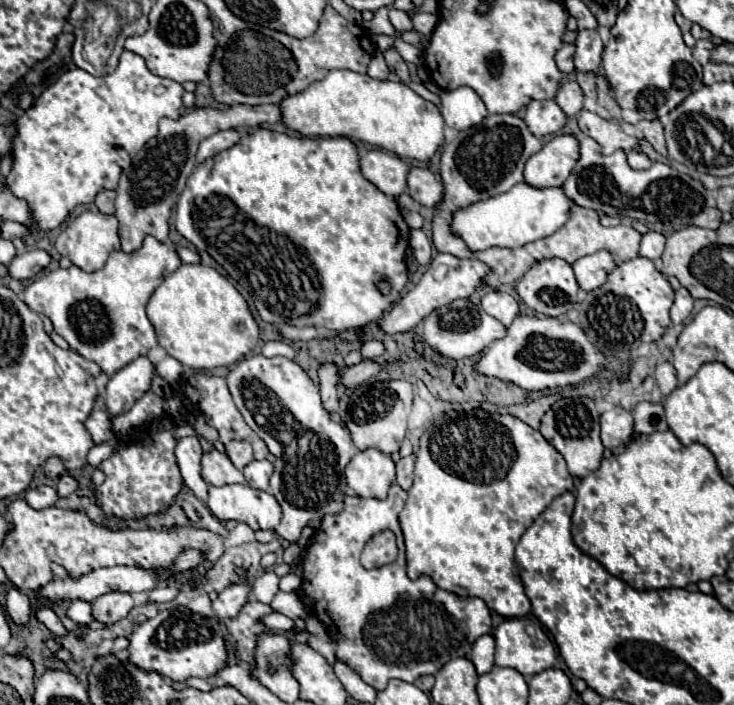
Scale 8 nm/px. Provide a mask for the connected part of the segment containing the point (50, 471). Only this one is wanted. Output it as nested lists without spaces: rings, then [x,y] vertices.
[[[51,456],[45,464],[43,464],[43,470],[49,478],[59,478],[63,472],[65,472],[65,466],[63,462],[57,458],[57,456]]]

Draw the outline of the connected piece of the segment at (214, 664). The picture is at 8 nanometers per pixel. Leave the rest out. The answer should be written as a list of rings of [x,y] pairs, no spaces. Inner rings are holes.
[[[185,606],[173,610],[161,610],[155,618],[143,622],[131,636],[129,662],[141,666],[143,670],[155,670],[177,682],[185,682],[191,676],[213,678],[219,670],[227,666],[227,648],[221,624],[215,618],[191,612]]]

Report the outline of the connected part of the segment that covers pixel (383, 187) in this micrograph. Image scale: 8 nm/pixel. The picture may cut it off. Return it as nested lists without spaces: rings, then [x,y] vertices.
[[[369,150],[361,156],[359,166],[361,174],[381,192],[389,196],[399,196],[405,192],[409,166],[399,156],[385,150]]]

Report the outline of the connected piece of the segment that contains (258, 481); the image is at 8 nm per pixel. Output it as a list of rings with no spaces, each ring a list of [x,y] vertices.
[[[253,460],[243,468],[243,476],[251,488],[269,490],[269,478],[273,474],[273,464],[269,460]]]

